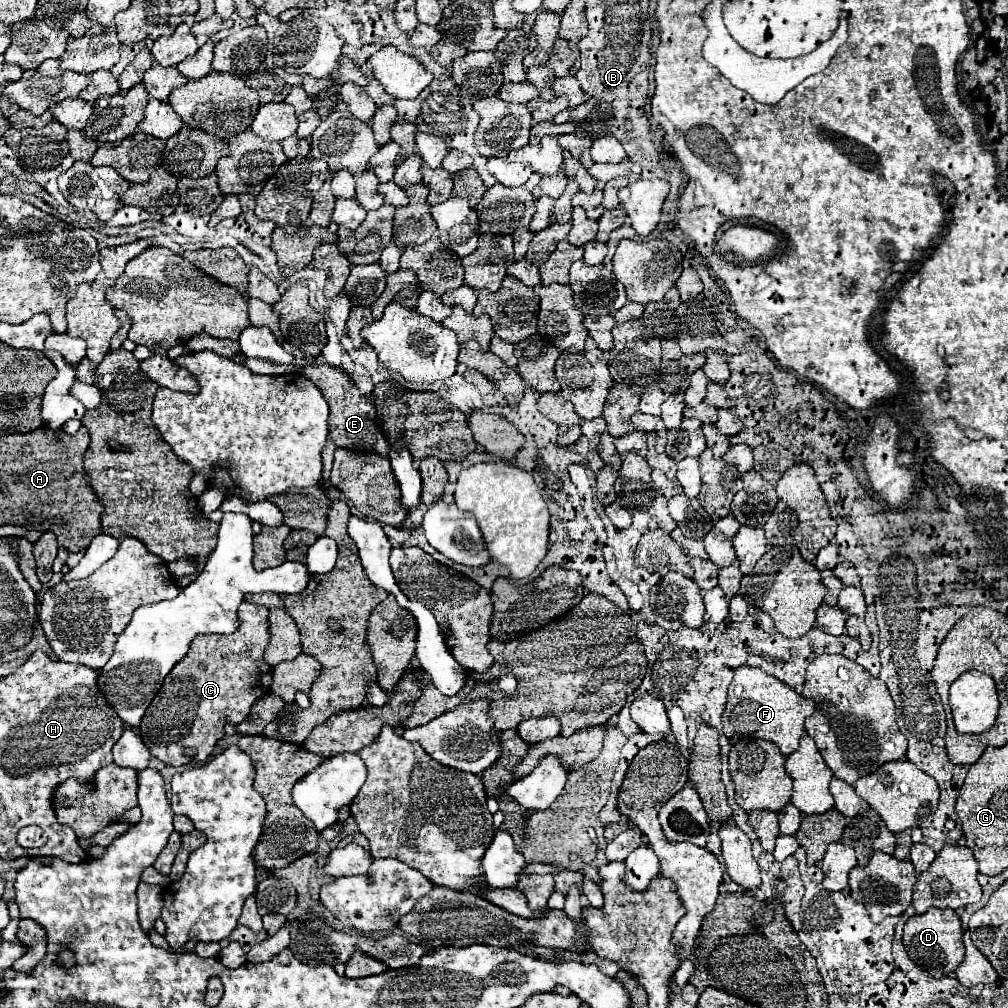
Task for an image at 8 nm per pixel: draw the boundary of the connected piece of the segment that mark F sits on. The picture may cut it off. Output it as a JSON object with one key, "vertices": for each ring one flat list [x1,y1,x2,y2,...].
{"vertices":[[740,666,734,672,728,688,728,702,722,714,722,732,734,744,742,738,764,738,772,740,784,756,790,756,798,748,804,736,804,718,814,712,814,702,796,694,782,680,762,672,760,668]]}

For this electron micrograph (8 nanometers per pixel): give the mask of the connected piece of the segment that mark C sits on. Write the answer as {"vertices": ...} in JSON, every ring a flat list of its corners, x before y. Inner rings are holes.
{"vertices":[[242,602,238,606,238,630,228,636,196,636,190,644,190,650,182,662,178,662,170,674,164,678,162,688,158,690,156,698,150,702,142,724,140,724,140,736,152,756,162,760,168,766,182,766,182,764,200,764,204,762,216,742,224,736,224,724,240,724,248,712,250,706,264,694,268,694,270,682,272,682,272,668,266,666,266,688,262,684,264,676,264,658,262,652,268,644,268,612,266,606]]}

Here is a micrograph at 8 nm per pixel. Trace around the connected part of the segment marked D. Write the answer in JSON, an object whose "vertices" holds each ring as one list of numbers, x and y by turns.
{"vertices":[[930,908,922,916,912,916,904,924,904,936,902,942,906,946,908,956,922,968,926,970,932,978,942,978,950,976,956,966,964,960,964,942,962,942,962,924,960,918,954,914,954,910,946,908]]}

